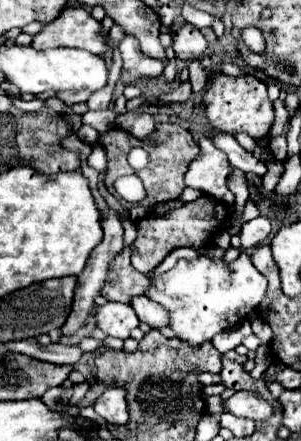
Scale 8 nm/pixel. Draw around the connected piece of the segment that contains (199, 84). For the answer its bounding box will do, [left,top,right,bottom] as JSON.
[189,60,213,94]

